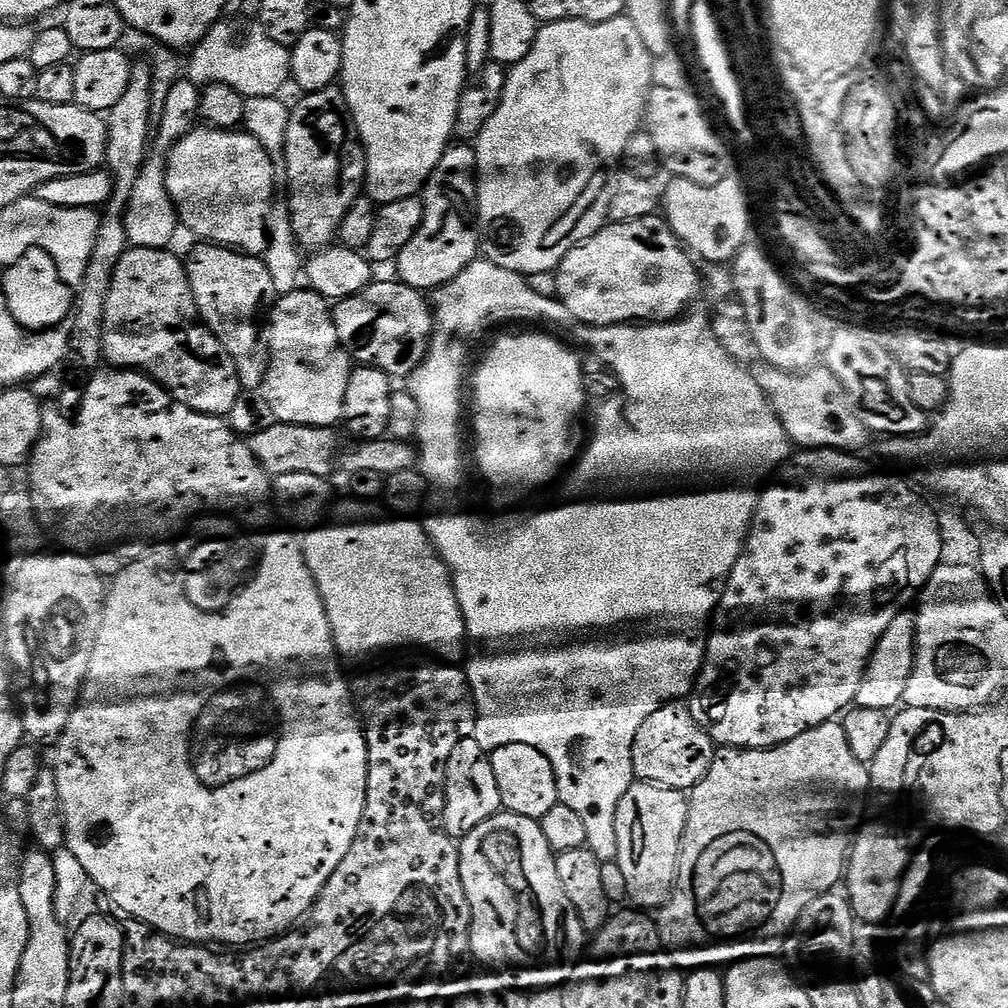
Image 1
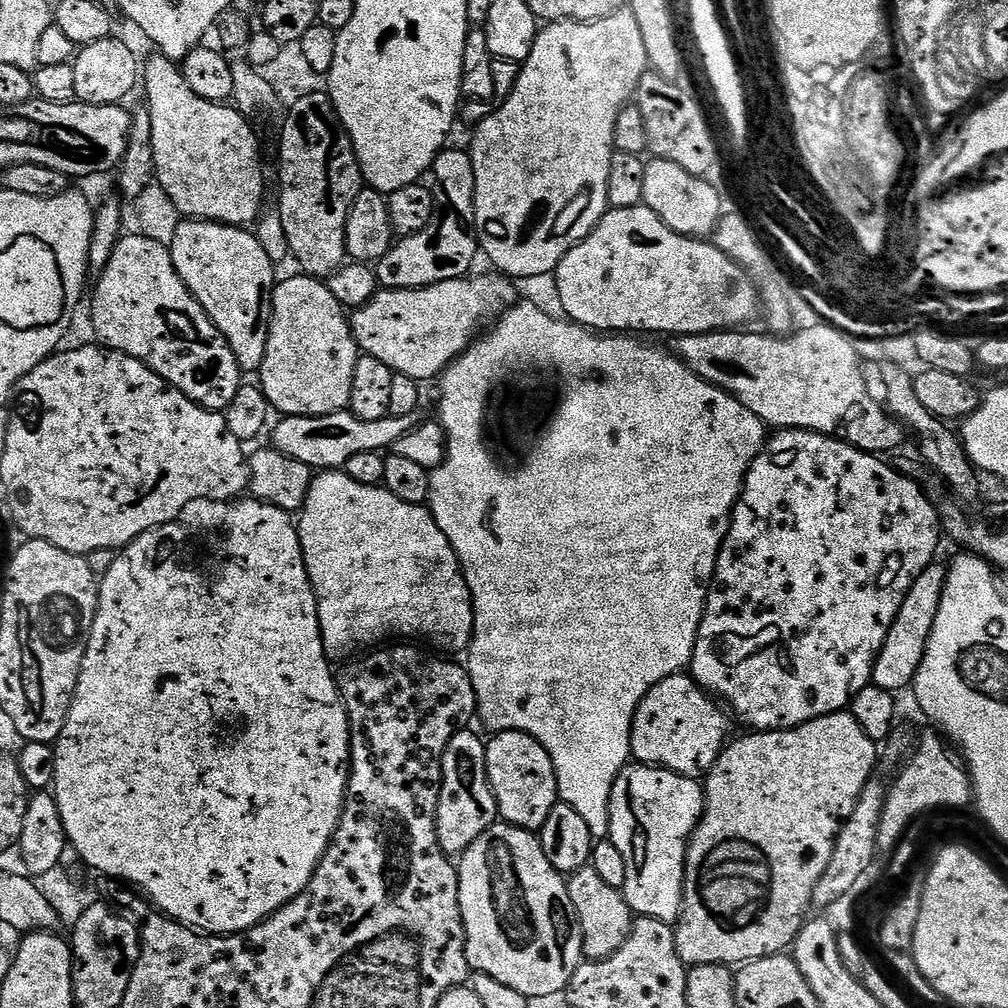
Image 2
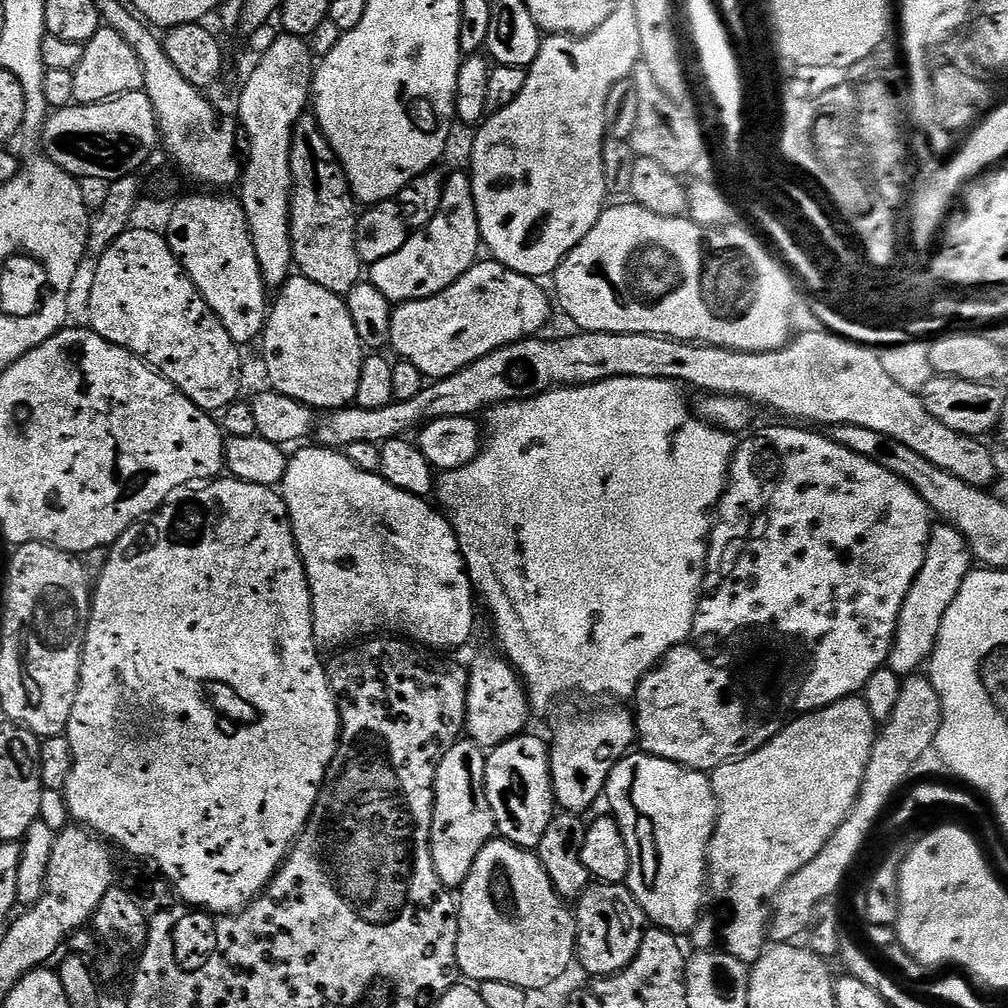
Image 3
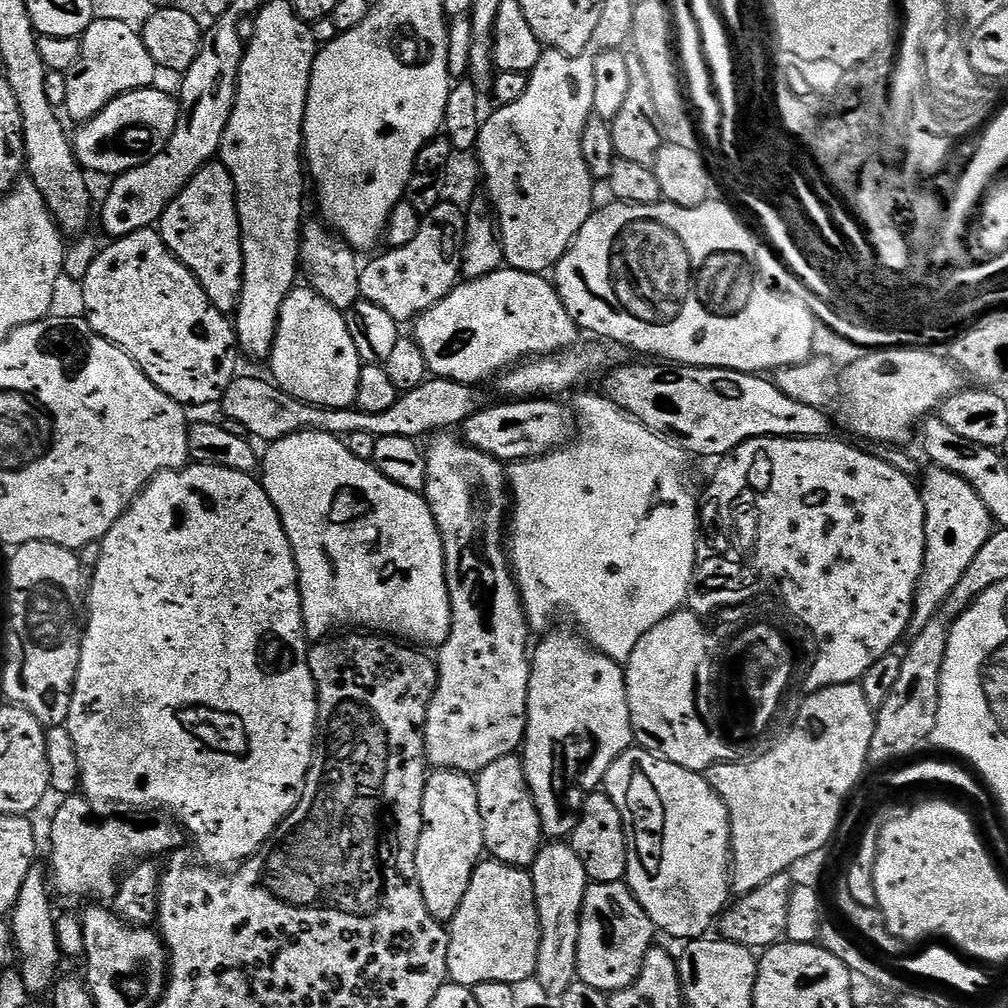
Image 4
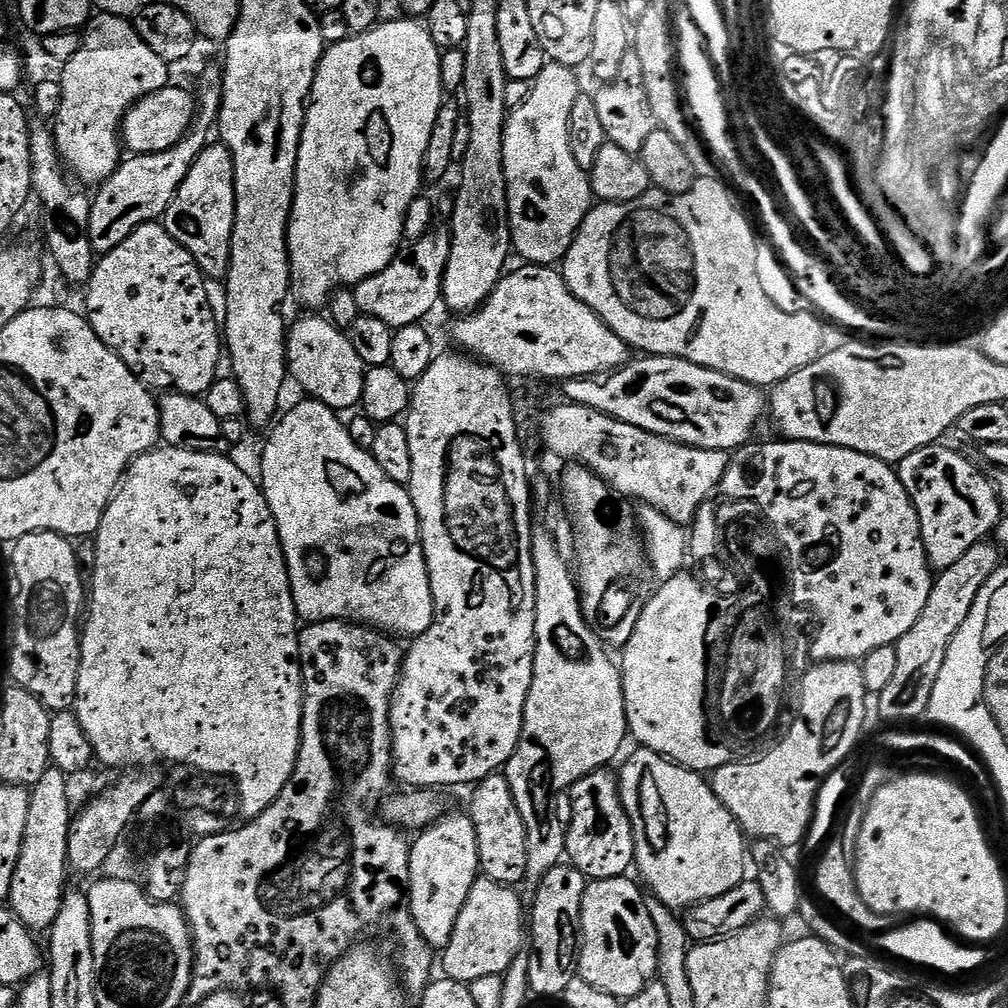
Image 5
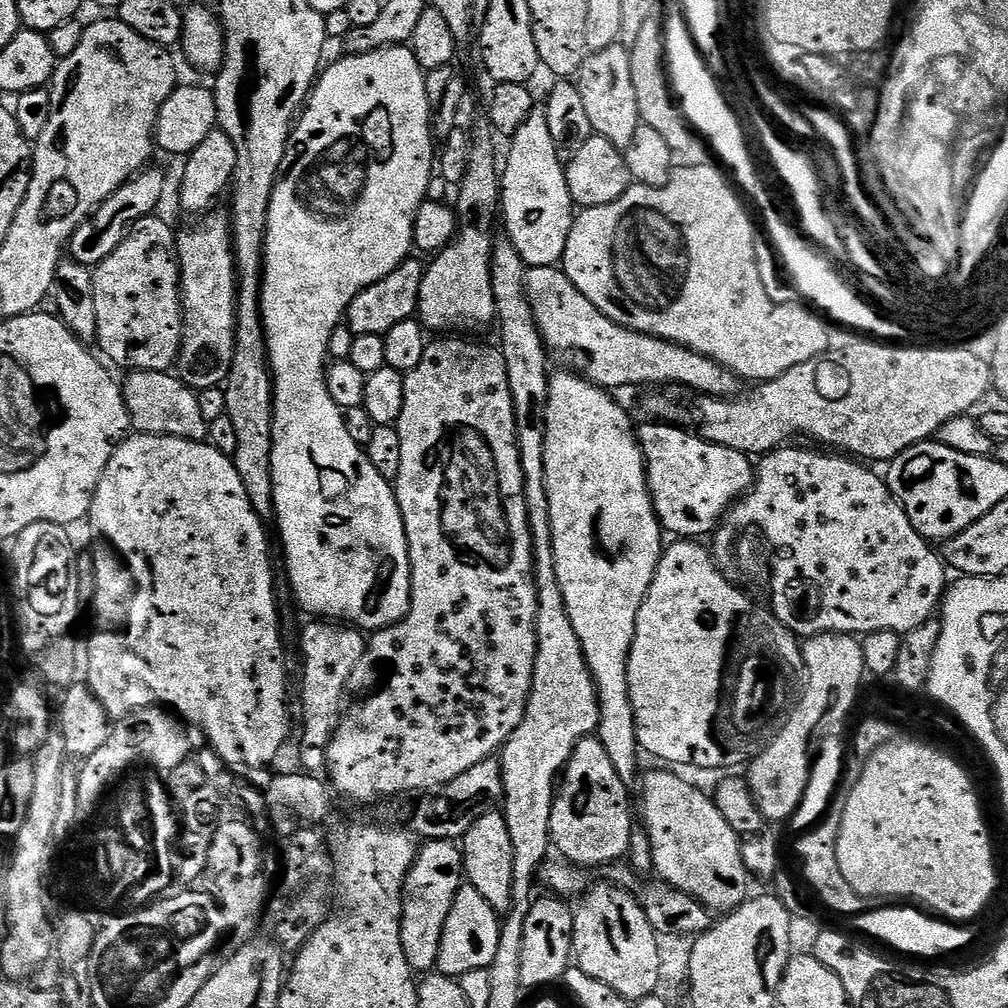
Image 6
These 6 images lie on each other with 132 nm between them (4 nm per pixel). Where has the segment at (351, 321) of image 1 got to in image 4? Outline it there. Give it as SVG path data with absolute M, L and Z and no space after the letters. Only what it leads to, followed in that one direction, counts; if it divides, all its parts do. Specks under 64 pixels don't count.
M507 266L500 267L489 276L457 283L451 294L442 298L442 302L423 316L416 317L414 327L414 339L418 346L422 346L422 354L426 354L429 373L441 380L473 386L479 385L479 380L491 381L497 374L529 358L551 356L554 352L575 348L582 337L582 329L576 325L574 318L570 318L555 283L547 275Z

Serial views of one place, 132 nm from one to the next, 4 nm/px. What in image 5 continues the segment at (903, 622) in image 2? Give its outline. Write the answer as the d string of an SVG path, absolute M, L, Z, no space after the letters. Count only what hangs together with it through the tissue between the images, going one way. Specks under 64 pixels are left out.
M937 442L922 450L914 450L898 465L900 481L918 514L920 537L928 555L928 563L933 569L949 568L966 554L976 544L985 543L995 533L997 524L1002 519L1000 496L996 492L995 483L988 480L963 456L952 448L943 448L943 443Z

